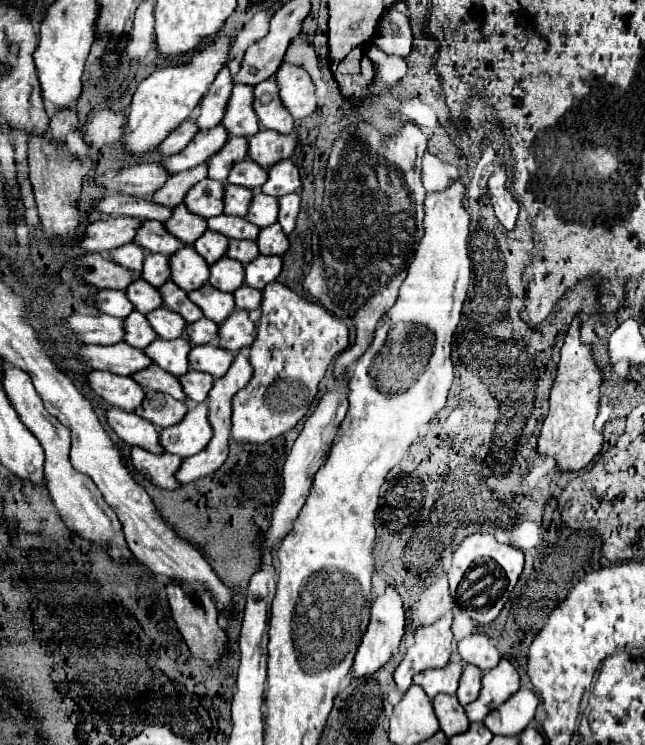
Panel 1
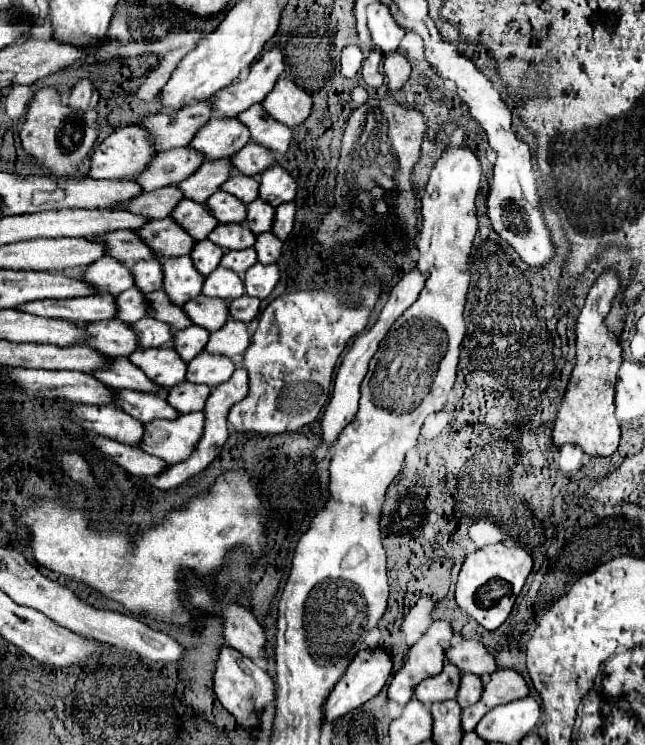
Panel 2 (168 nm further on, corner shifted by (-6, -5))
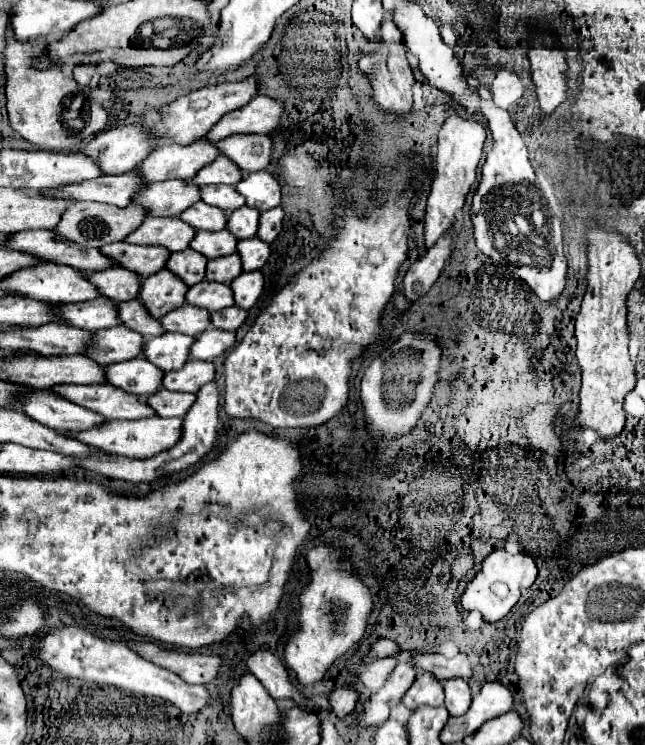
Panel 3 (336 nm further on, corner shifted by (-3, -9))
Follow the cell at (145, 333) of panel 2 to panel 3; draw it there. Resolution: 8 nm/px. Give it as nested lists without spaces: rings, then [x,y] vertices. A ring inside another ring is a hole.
[[[124,326],[106,328],[96,332],[96,342],[88,352],[98,364],[114,364],[138,358],[144,352],[144,336],[134,330],[124,330]]]

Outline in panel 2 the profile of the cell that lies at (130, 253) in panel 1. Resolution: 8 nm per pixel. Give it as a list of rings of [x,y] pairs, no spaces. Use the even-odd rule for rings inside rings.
[[[99,258],[91,266],[87,266],[81,274],[81,280],[91,284],[99,294],[111,294],[117,296],[123,290],[131,288],[131,272],[129,266],[123,266],[121,262],[115,262],[115,258]]]

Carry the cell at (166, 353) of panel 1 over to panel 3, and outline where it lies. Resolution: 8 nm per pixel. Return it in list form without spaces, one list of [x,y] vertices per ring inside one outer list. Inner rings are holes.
[[[144,356],[106,366],[106,380],[112,386],[118,386],[136,396],[158,392],[162,388],[160,378],[164,378],[164,372],[156,370],[156,366],[152,366],[152,362],[148,362]]]

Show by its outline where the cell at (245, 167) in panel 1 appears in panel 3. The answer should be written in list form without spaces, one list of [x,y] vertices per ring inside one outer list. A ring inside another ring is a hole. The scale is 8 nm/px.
[[[220,184],[220,186],[204,186],[202,188],[202,200],[206,204],[224,208],[226,212],[238,210],[242,208],[246,202],[244,198],[240,198],[240,194],[236,194],[236,188],[230,184]]]

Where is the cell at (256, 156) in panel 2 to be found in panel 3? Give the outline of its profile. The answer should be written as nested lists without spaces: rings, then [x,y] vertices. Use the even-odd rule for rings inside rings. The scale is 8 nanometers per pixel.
[[[220,156],[212,164],[204,166],[192,178],[192,184],[198,184],[198,186],[206,186],[206,184],[232,184],[232,186],[236,186],[236,182],[240,182],[242,176],[244,174],[240,174],[240,170],[236,170],[236,166],[232,166],[232,162],[228,162],[228,158]]]

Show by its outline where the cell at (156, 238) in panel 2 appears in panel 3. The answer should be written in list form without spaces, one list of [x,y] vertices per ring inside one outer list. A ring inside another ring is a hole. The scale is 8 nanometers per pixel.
[[[112,242],[100,248],[102,254],[114,258],[122,268],[128,268],[142,278],[156,274],[168,262],[168,250],[160,250],[158,246],[128,246],[128,242]]]

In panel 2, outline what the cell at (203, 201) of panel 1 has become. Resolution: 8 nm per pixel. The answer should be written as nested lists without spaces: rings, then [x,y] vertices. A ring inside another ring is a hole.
[[[181,200],[169,216],[195,240],[205,240],[207,234],[217,226],[215,218],[207,214],[207,206],[197,202]]]

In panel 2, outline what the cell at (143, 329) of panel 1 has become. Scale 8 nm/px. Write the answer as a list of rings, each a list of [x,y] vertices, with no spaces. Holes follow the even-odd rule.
[[[99,320],[99,322],[87,322],[83,324],[83,330],[87,332],[85,344],[93,350],[99,348],[99,354],[107,356],[129,356],[135,346],[135,334],[131,334],[129,324],[113,320]]]

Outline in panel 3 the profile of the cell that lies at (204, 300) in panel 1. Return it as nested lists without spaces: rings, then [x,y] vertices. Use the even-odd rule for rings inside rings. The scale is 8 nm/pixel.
[[[184,304],[172,310],[170,314],[166,314],[164,318],[160,318],[160,324],[168,332],[180,332],[180,334],[188,334],[196,338],[210,326],[210,312],[200,310],[198,306]]]

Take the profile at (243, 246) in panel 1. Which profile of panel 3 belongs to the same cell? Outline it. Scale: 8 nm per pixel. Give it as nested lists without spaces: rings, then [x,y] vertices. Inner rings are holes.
[[[230,254],[230,256],[220,256],[208,262],[206,268],[206,278],[214,280],[214,282],[224,282],[230,284],[236,276],[240,276],[242,272],[242,262],[238,254]]]

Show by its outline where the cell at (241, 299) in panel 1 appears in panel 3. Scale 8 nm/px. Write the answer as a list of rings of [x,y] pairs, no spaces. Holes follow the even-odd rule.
[[[232,306],[232,308],[224,308],[224,310],[218,310],[210,316],[210,322],[220,328],[220,330],[238,330],[240,324],[246,320],[248,312],[246,310],[240,310],[238,306]]]

